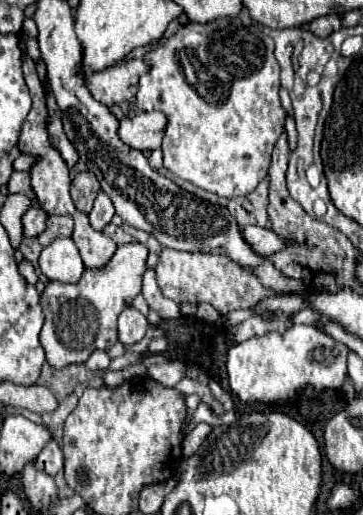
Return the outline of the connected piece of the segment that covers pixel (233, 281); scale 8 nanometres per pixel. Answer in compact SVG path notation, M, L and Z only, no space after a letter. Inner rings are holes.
M162 249L160 261L156 265L156 279L160 291L174 299L176 303L210 303L216 307L222 315L234 311L234 309L252 309L260 299L274 295L270 289L266 289L258 277L242 269L238 263L228 259L226 255L214 255L214 253L188 253L188 251L176 251L176 249Z

